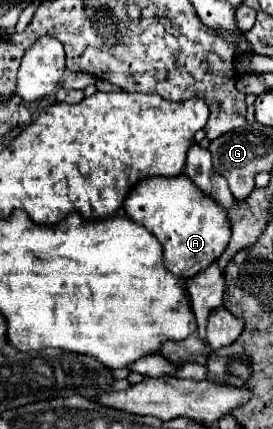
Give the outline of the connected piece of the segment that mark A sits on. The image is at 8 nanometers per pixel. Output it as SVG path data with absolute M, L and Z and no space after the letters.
M187 175L147 177L139 181L125 199L125 213L139 225L157 235L165 247L167 269L183 279L205 271L229 245L231 225L229 211L221 207L209 193L195 187Z

